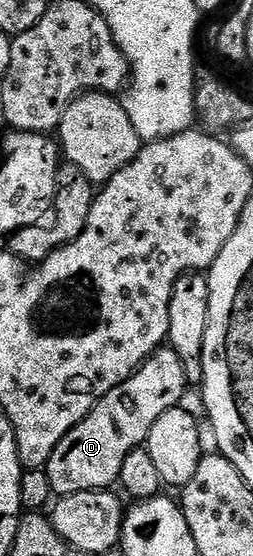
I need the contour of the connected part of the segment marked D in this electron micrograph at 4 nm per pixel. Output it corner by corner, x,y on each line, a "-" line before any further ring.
168,345
158,347
141,364
140,371
135,372
115,389
111,389
111,393
107,393
107,397
97,402
95,409
91,409
91,413
83,421
79,421
79,425
75,425
75,429
71,429
71,433
67,433
63,441
59,441
55,453
51,453
49,464
43,468
51,481
54,496
60,497
84,491
104,491
112,488
120,480
123,461
127,461
127,453
131,453
148,440
151,425
155,425
155,421
159,421
159,417
163,417
167,409
182,406
181,398
185,395
185,387
189,386
189,378
185,375
185,366
179,353
175,353

